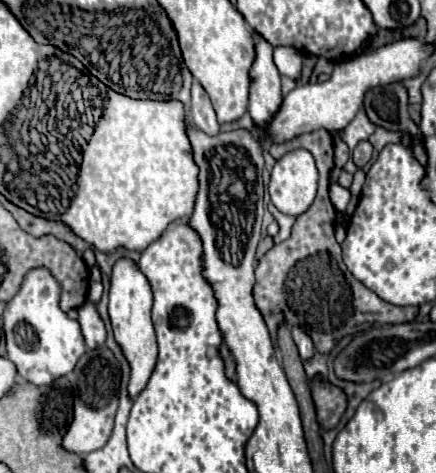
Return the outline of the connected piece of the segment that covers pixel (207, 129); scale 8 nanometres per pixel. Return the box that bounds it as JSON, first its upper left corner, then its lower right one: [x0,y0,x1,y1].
[189,80,219,136]

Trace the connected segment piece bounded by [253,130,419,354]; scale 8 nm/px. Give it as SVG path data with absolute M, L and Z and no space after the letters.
M317 130L313 134L303 134L297 136L295 140L287 140L283 144L271 144L269 146L269 154L277 160L281 158L285 152L297 150L297 148L307 148L317 162L317 170L319 170L319 192L315 202L311 204L311 208L307 212L303 212L301 216L297 216L295 226L293 226L293 234L289 240L273 246L273 250L269 250L261 262L255 268L255 288L253 288L253 300L255 306L259 308L269 332L271 332L271 340L273 346L277 346L277 330L279 324L287 324L289 328L305 328L305 332L311 336L315 350L319 354L329 354L343 338L355 334L353 330L361 324L401 324L401 322L411 322L415 320L419 308L417 306L393 306L385 300L381 300L379 296L375 296L375 292L371 292L369 288L365 288L357 278L353 278L353 274L345 268L343 258L341 258L341 246L337 244L335 236L333 236L333 228L335 228L335 208L329 200L329 172L333 168L333 138L327 130Z

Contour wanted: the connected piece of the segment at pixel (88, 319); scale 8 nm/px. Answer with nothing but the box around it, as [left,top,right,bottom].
[79,300,107,348]

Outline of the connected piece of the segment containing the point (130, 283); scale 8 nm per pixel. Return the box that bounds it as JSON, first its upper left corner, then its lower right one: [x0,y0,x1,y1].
[109,258,157,398]

